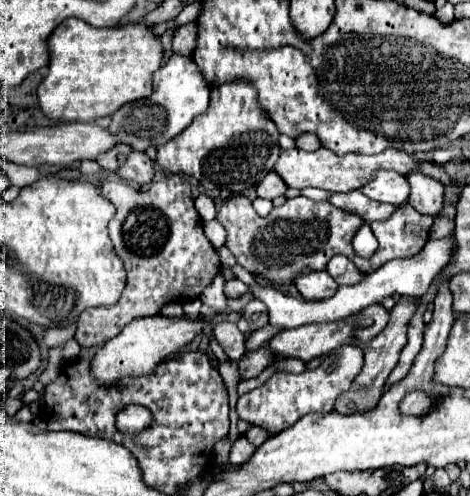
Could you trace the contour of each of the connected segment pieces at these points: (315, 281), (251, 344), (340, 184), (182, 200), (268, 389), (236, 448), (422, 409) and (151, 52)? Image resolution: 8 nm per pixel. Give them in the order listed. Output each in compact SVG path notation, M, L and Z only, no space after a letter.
M326 271L300 273L294 279L294 285L304 299L326 299L326 295L334 295L338 287L338 283Z
M262 327L258 331L254 331L254 335L246 341L246 353L252 349L260 349L268 339L272 339L272 335L276 335L278 331L272 331L272 327Z
M298 147L294 149L286 149L280 153L280 159L276 161L274 169L282 181L286 183L286 187L296 187L296 189L304 189L304 187L318 187L318 189L326 189L330 193L350 193L354 189L360 189L376 169L388 169L388 171L396 171L400 175L408 175L410 171L416 169L416 163L422 161L422 155L404 155L404 151L384 151L380 155L360 155L354 153L354 159L348 157L340 157L334 155L332 151L320 147L318 151L302 151Z
M170 175L166 179L168 181L150 183L148 189L134 189L128 183L120 183L120 181L106 181L100 187L102 195L116 207L116 215L108 223L108 229L110 229L110 239L114 243L114 251L124 261L128 279L126 279L124 293L116 305L98 307L92 311L84 311L80 315L76 323L76 333L74 333L74 339L78 341L80 347L94 347L94 345L106 343L108 339L116 337L128 321L132 321L134 317L158 315L162 305L166 303L188 303L198 299L200 293L220 273L220 257L202 233L202 219L194 209L190 185L178 175Z
M344 343L338 349L334 349L330 357L332 357L332 365L328 367L320 365L300 375L280 371L280 373L274 373L264 385L240 395L236 403L240 419L266 429L270 435L276 435L280 429L290 427L292 423L296 423L308 413L332 411L332 403L336 395L340 395L342 391L348 391L348 383L352 383L352 379L360 373L360 367L364 363L364 351L358 345Z
M240 435L238 441L232 445L230 463L234 463L234 465L244 465L244 463L254 455L254 451L256 451L256 447L254 447L244 435Z
M408 391L404 399L400 401L400 411L404 415L422 415L436 403L434 395L428 395L426 391Z
M66 19L48 39L50 63L48 75L38 85L38 103L42 113L56 123L92 123L100 117L114 115L122 105L144 99L152 93L152 73L160 69L162 45L148 25L130 23L114 29L96 29L80 19Z

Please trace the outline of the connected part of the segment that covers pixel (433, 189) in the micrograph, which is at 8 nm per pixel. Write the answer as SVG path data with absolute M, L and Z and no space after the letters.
M418 171L408 175L408 183L410 183L408 203L420 213L436 215L436 211L440 211L444 185L432 177L418 173Z

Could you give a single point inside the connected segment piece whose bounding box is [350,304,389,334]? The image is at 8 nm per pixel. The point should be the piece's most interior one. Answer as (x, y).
(376, 313)

